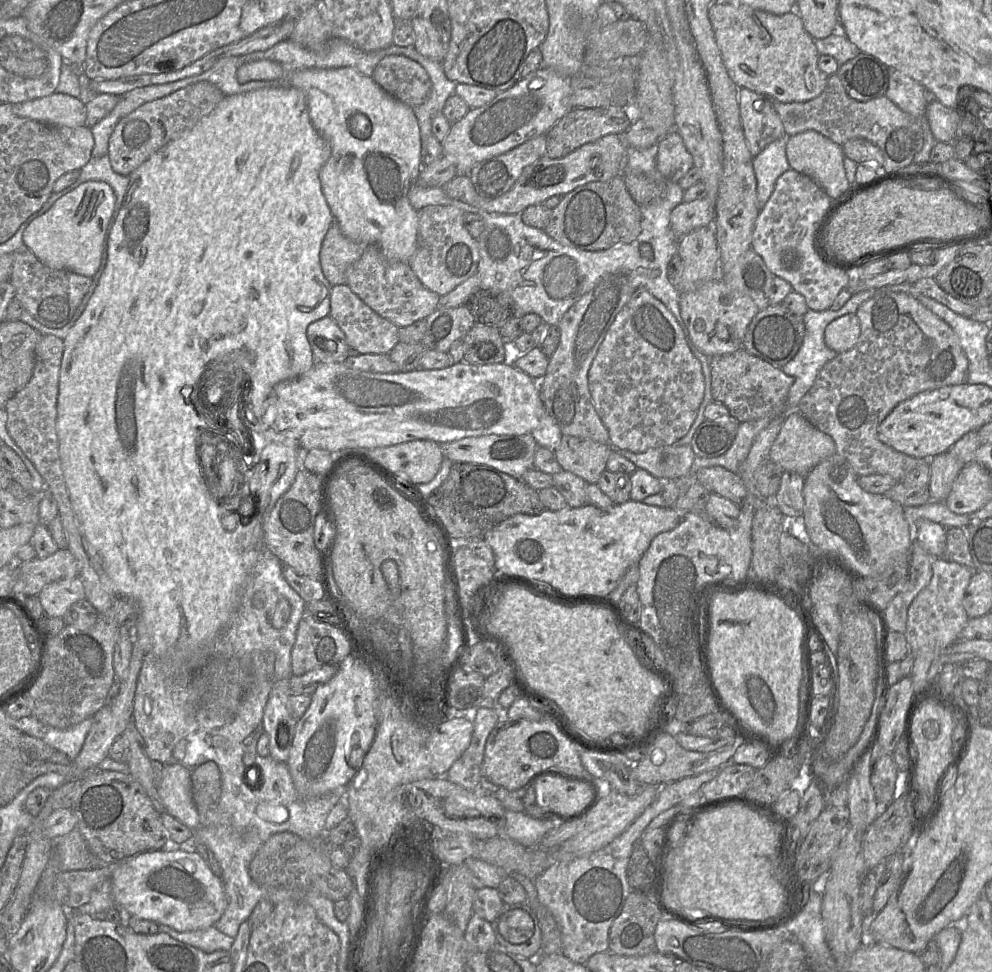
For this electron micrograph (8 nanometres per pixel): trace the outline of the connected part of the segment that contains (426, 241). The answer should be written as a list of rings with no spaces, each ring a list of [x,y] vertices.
[[[452,205],[426,206],[418,211],[417,247],[409,264],[421,283],[440,296],[452,291],[478,269],[478,242],[463,224],[465,213]]]

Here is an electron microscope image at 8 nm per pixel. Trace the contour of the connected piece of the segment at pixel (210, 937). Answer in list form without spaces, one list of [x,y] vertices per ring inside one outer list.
[[[158,924],[158,929],[159,933],[167,933],[172,938],[206,953],[218,950],[230,951],[234,942],[234,938],[223,934],[214,926],[195,931],[178,932],[169,926]]]

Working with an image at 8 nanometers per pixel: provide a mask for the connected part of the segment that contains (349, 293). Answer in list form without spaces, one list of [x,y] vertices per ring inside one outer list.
[[[346,284],[332,286],[330,317],[343,331],[351,349],[359,354],[389,354],[399,342],[399,327],[366,305]]]

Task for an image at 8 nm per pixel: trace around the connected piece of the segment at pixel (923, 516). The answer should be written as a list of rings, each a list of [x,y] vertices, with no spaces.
[[[931,500],[921,506],[904,507],[903,512],[912,538],[917,538],[916,524],[919,520],[930,520],[940,524],[946,530],[951,528],[963,529],[971,525],[968,515],[955,514],[944,503],[936,503]]]

